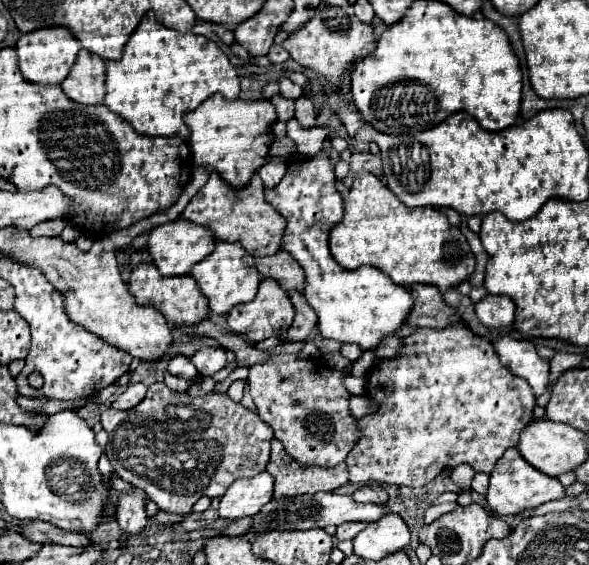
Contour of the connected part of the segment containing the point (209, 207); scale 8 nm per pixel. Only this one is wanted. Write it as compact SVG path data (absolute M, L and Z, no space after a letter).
M217 173L209 175L203 189L189 201L181 215L187 221L209 227L217 239L229 243L241 243L251 255L273 255L281 249L281 235L285 231L285 219L275 211L273 205L265 201L265 185L255 173L251 183L243 189L229 187Z

